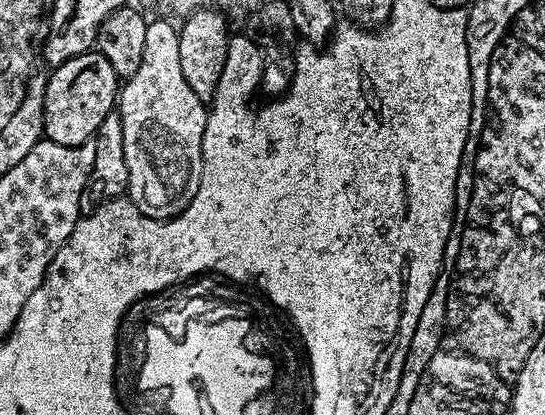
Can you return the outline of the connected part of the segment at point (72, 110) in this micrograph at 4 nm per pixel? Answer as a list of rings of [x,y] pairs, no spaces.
[[[98,51],[82,53],[54,66],[47,78],[43,100],[43,131],[46,140],[61,143],[65,147],[88,144],[99,132],[105,115],[109,115],[116,108],[120,88],[121,78],[113,71],[113,63],[109,63],[109,59],[105,59],[105,55],[101,55]]]

